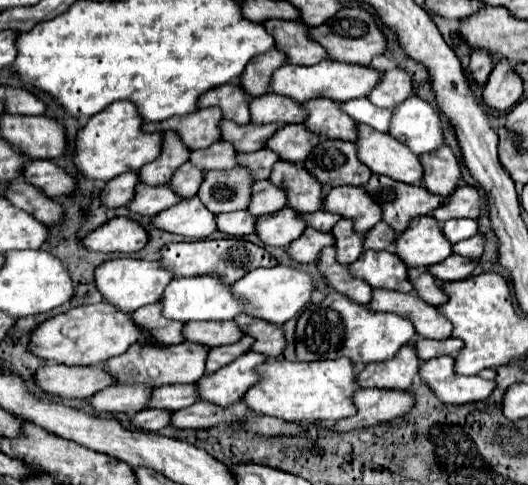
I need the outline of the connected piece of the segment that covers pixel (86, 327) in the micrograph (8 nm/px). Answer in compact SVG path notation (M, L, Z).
M100 302L94 306L72 308L38 324L30 332L28 352L46 362L58 362L66 366L98 366L108 358L128 350L132 342L140 342L140 330L136 334L136 326L132 326L130 314L116 310L108 302Z

